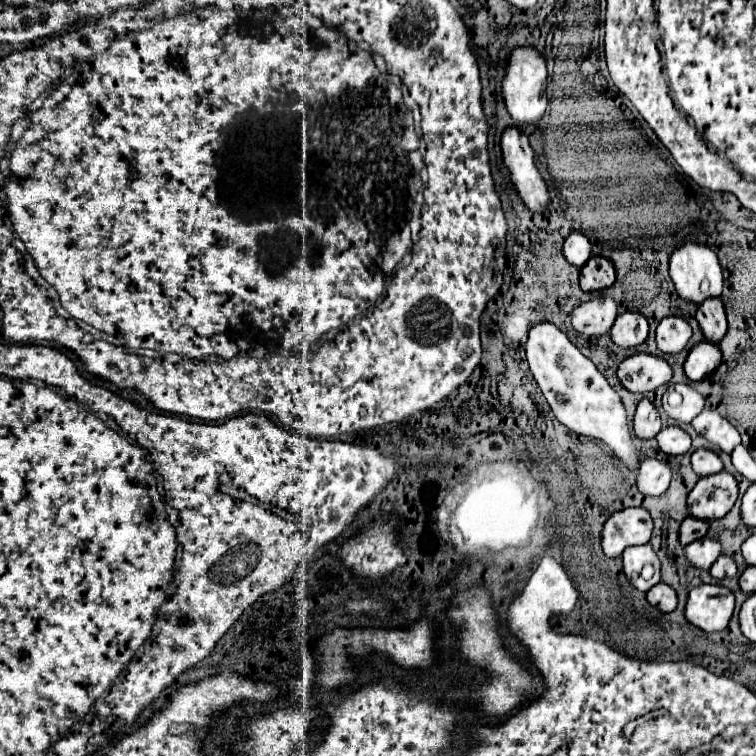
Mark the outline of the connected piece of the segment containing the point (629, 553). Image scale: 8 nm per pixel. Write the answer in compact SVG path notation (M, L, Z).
M649 544L625 548L623 570L629 582L641 592L661 582L661 560Z

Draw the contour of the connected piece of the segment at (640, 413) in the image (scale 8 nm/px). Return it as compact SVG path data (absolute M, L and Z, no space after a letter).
M641 398L641 402L637 404L633 428L635 428L635 436L639 438L655 438L655 434L661 430L659 412L649 398Z

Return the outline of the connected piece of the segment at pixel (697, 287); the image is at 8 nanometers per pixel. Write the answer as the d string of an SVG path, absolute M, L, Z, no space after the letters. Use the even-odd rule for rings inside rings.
M683 242L669 258L669 276L681 298L701 304L709 296L721 296L723 274L717 254L699 242Z

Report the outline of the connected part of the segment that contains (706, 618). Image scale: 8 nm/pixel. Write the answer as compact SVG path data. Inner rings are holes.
M701 584L689 592L685 616L705 632L725 630L735 610L735 594L719 584Z

